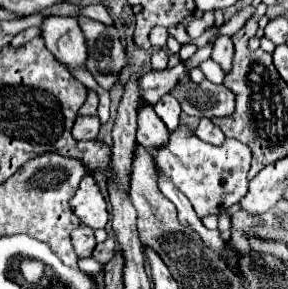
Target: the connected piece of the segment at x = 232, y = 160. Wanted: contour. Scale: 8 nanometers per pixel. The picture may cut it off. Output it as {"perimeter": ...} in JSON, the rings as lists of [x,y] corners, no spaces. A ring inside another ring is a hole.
{"perimeter":[[[180,126],[176,132],[170,132],[170,142],[166,146],[152,150],[152,156],[154,156],[156,166],[160,166],[162,172],[176,184],[176,188],[188,196],[188,200],[192,202],[192,206],[200,218],[204,218],[208,214],[222,214],[232,204],[238,204],[248,192],[248,170],[250,170],[252,154],[250,154],[250,148],[246,148],[238,140],[228,138],[222,146],[210,146],[210,144],[202,142],[200,138],[196,138],[196,134],[188,126]]]}

